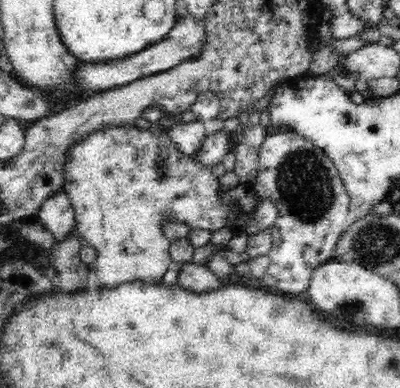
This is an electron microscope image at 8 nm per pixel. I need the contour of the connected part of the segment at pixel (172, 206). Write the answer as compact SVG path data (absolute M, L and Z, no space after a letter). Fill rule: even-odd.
M135 124L108 126L78 137L65 154L64 177L63 190L75 210L78 235L98 253L92 274L100 289L110 290L132 282L164 285L162 277L173 263L169 253L171 243L163 234L167 218L210 232L232 228L239 222L240 207L236 207L235 200L222 195L223 187L210 166L180 152L167 130L158 124L148 129Z

